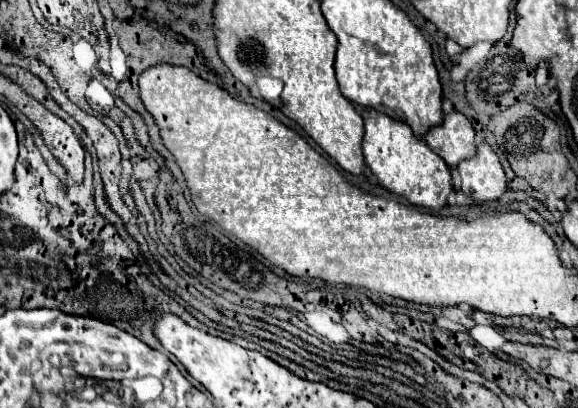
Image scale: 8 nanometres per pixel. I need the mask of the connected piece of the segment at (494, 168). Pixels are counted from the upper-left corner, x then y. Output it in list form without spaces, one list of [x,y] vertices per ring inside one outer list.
[[[482,143],[478,145],[476,157],[470,161],[462,161],[458,165],[462,177],[462,191],[476,203],[498,201],[506,191],[506,175],[504,169],[494,155],[492,147]]]

